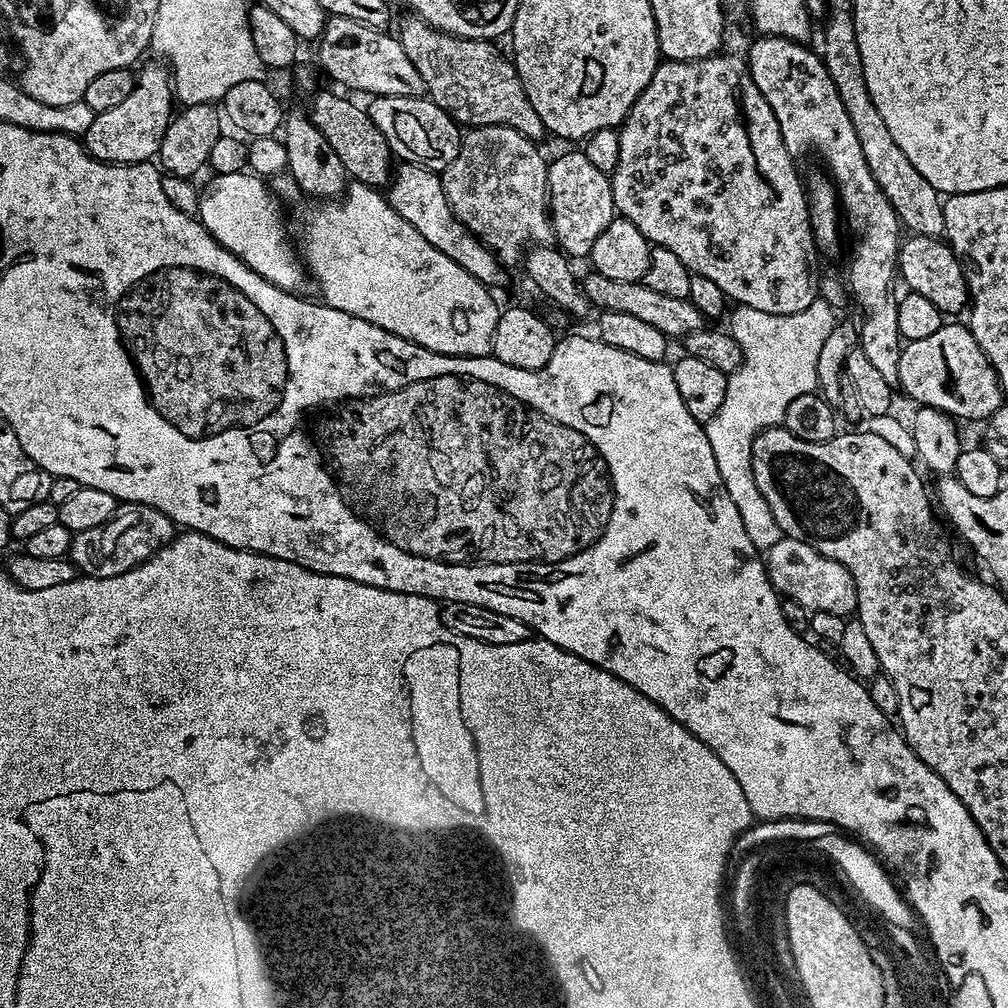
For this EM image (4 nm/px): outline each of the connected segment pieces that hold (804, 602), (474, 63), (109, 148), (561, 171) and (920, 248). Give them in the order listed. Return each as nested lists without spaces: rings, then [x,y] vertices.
[[[781,538],[766,549],[768,576],[776,591],[800,603],[809,613],[829,612],[845,618],[856,612],[856,587],[846,566],[826,558],[804,540]]]
[[[419,16],[411,17],[403,22],[400,32],[398,31],[398,38],[402,42],[406,56],[410,58],[410,62],[414,64],[419,76],[422,77],[425,91],[436,99],[437,104],[451,112],[470,110],[471,114],[478,118],[476,120],[483,124],[512,126],[535,142],[541,141],[547,135],[547,128],[525,93],[524,84],[521,82],[520,75],[517,74],[515,63],[509,57],[504,58],[493,47],[495,45],[491,41],[448,35],[427,24]]]
[[[157,63],[139,69],[134,90],[130,90],[130,95],[119,106],[97,112],[91,117],[82,143],[95,160],[113,164],[142,164],[159,153],[160,143],[174,115],[174,89],[169,69],[163,63]]]
[[[573,150],[548,166],[548,211],[555,243],[569,257],[587,257],[602,230],[614,219],[612,181],[609,173],[598,170],[583,151]]]
[[[909,235],[900,245],[900,251],[896,254],[896,263],[899,279],[901,281],[904,279],[908,283],[907,287],[922,294],[922,298],[930,298],[930,302],[934,302],[934,306],[938,306],[940,312],[951,314],[962,311],[963,313],[969,307],[968,278],[964,274],[960,259],[952,251],[952,245],[943,239]]]

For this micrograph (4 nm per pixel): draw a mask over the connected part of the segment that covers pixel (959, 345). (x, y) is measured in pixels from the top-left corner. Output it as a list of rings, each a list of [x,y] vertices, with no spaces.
[[[946,322],[930,338],[909,340],[900,354],[900,388],[920,406],[937,408],[953,418],[987,421],[1002,403],[996,371],[963,323]]]

